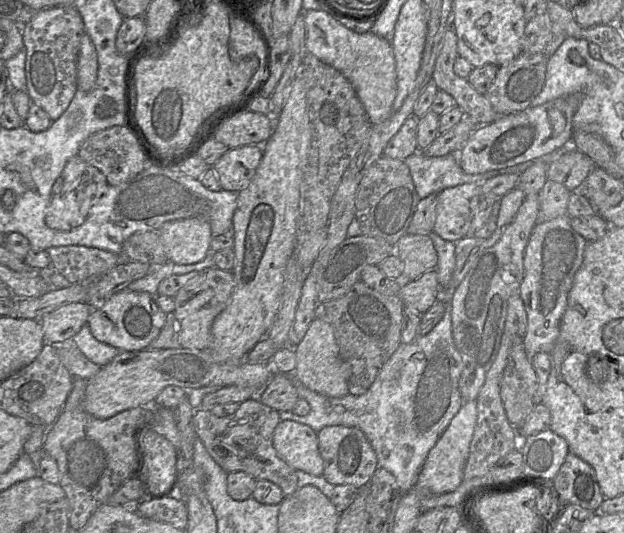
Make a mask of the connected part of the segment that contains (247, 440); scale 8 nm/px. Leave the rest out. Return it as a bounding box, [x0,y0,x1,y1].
[193,398,297,497]

